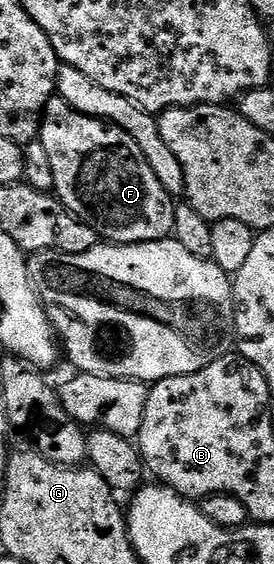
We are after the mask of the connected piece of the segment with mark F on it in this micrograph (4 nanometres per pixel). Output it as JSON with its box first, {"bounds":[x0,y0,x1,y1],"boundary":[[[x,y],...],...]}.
{"bounds":[38,96,177,244],"boundary":[[[54,96],[44,110],[38,140],[46,148],[46,153],[50,155],[50,165],[54,167],[56,197],[71,214],[93,226],[101,239],[112,244],[142,244],[161,242],[171,235],[177,203],[173,195],[168,194],[162,186],[162,180],[154,176],[154,168],[150,168],[142,148],[138,148],[136,141],[125,130],[101,118],[82,116],[70,108],[70,104]]]}

